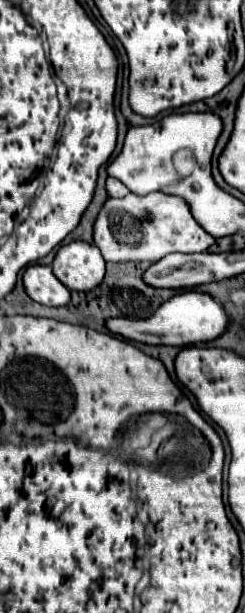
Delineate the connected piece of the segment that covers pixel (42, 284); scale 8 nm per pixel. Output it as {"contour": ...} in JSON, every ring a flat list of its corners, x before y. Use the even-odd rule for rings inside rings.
{"contour":[[31,265,23,273,23,285,27,295,49,307,67,305,71,301,71,291,51,273,51,267,47,265]]}

